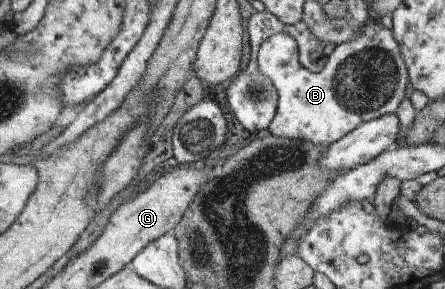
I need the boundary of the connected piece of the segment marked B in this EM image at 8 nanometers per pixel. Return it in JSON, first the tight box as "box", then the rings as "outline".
{"box":[257,22,408,146],"outline":[[[371,22],[360,26],[352,41],[337,45],[326,66],[314,73],[300,63],[299,45],[287,33],[261,43],[257,54],[261,74],[281,92],[281,112],[268,129],[278,137],[329,146],[360,124],[397,112],[404,100],[408,65],[392,30]]]}

